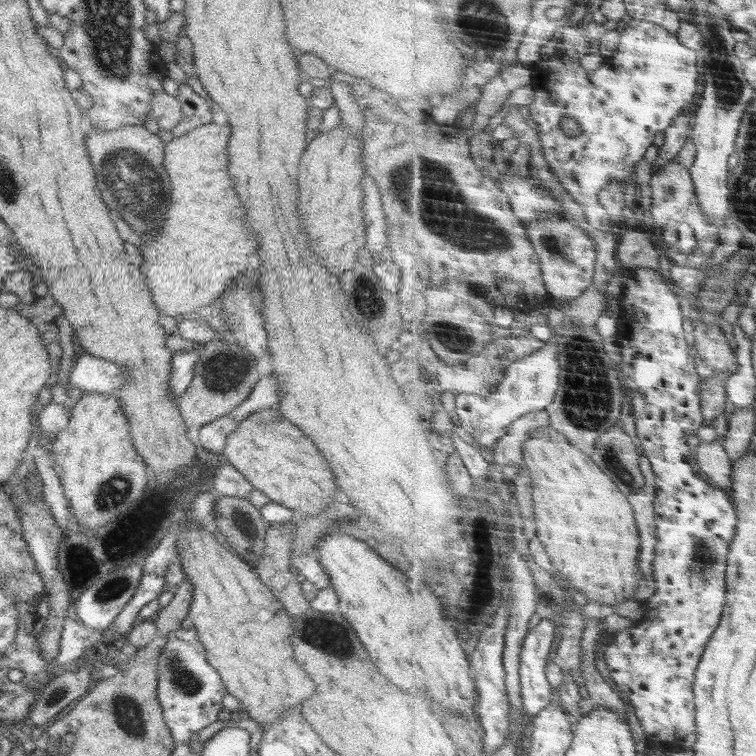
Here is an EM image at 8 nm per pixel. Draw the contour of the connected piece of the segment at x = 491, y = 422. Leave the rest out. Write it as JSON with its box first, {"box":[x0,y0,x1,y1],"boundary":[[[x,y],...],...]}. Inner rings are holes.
{"box":[449,333,563,447],"boundary":[[[554,333],[551,340],[542,350],[536,352],[527,359],[516,362],[510,368],[510,378],[506,374],[504,384],[500,386],[498,394],[494,396],[494,402],[490,398],[490,404],[484,408],[484,404],[478,408],[478,396],[472,398],[472,394],[460,394],[450,397],[449,405],[460,417],[460,425],[481,445],[495,447],[508,434],[510,426],[520,418],[538,410],[546,410],[560,393],[561,376],[563,373],[560,364],[559,334]]]}

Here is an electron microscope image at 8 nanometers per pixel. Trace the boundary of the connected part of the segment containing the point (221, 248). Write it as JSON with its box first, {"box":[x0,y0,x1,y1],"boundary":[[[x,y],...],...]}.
{"box":[136,123,256,317],"boundary":[[[208,123],[189,130],[186,134],[174,137],[164,143],[164,168],[172,184],[170,206],[160,228],[150,236],[142,236],[142,248],[138,247],[136,261],[145,276],[146,286],[151,292],[151,299],[161,314],[182,317],[188,312],[211,305],[230,286],[236,274],[248,264],[248,256],[256,252],[256,236],[244,230],[244,218],[240,210],[240,200],[236,192],[230,190],[232,182],[228,176],[228,124]]]}

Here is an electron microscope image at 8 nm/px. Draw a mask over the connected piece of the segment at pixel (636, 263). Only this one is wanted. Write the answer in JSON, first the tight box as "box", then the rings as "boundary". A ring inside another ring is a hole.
{"box":[617,232,658,269],"boundary":[[[626,232],[621,242],[619,241],[617,257],[625,269],[657,269],[658,256],[646,232]]]}

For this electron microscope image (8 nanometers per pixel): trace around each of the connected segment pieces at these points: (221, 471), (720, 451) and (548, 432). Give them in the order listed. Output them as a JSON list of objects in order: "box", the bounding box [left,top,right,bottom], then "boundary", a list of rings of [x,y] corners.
[{"box":[212,462,255,499],"boundary":[[[222,462],[214,473],[212,489],[218,492],[219,496],[232,496],[247,499],[250,493],[255,490],[246,477],[227,462]]]},{"box":[695,439,735,492],"boundary":[[[721,439],[713,441],[711,444],[708,444],[708,442],[701,443],[695,450],[695,456],[698,461],[698,468],[704,471],[718,488],[732,492],[732,487],[734,487],[733,476],[735,470],[733,467],[733,461],[730,459],[730,454],[722,444]]]},{"box":[524,424,644,606],"boundary":[[[551,424],[536,430],[532,440],[524,444],[526,468],[532,472],[535,487],[535,511],[539,537],[566,578],[579,588],[589,600],[612,606],[628,599],[635,599],[639,580],[644,578],[640,569],[641,532],[636,511],[628,496],[620,490],[614,478],[596,464],[594,458],[572,444],[562,432]]]}]

